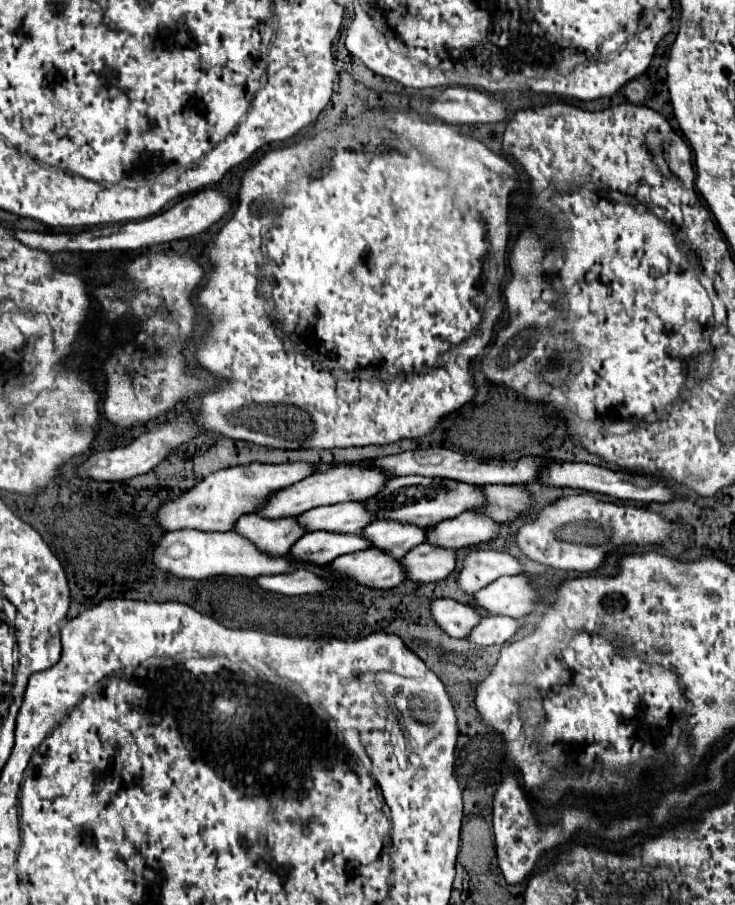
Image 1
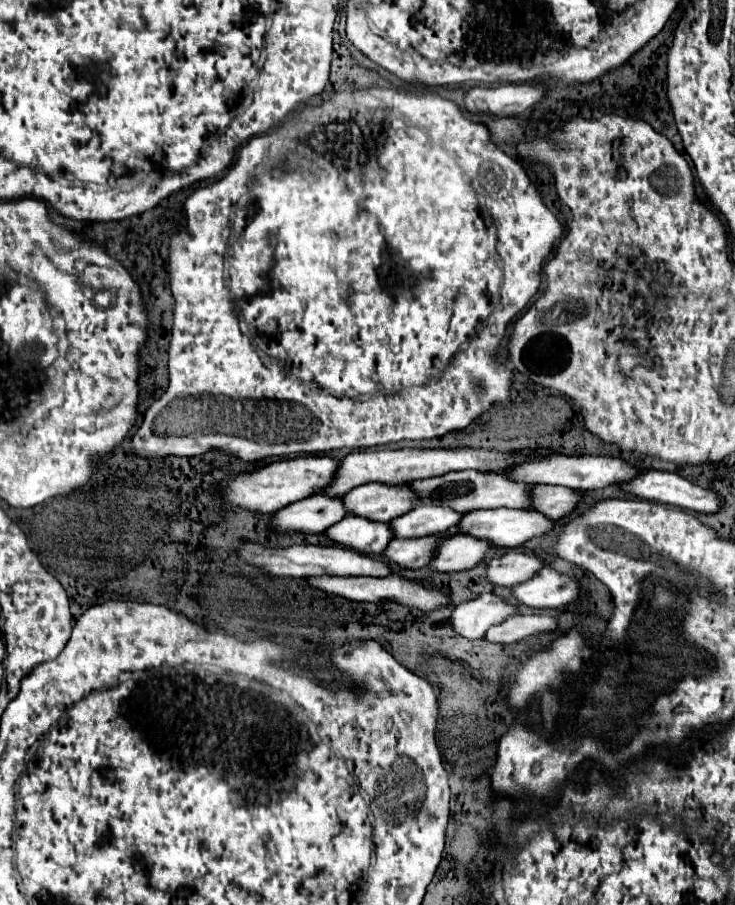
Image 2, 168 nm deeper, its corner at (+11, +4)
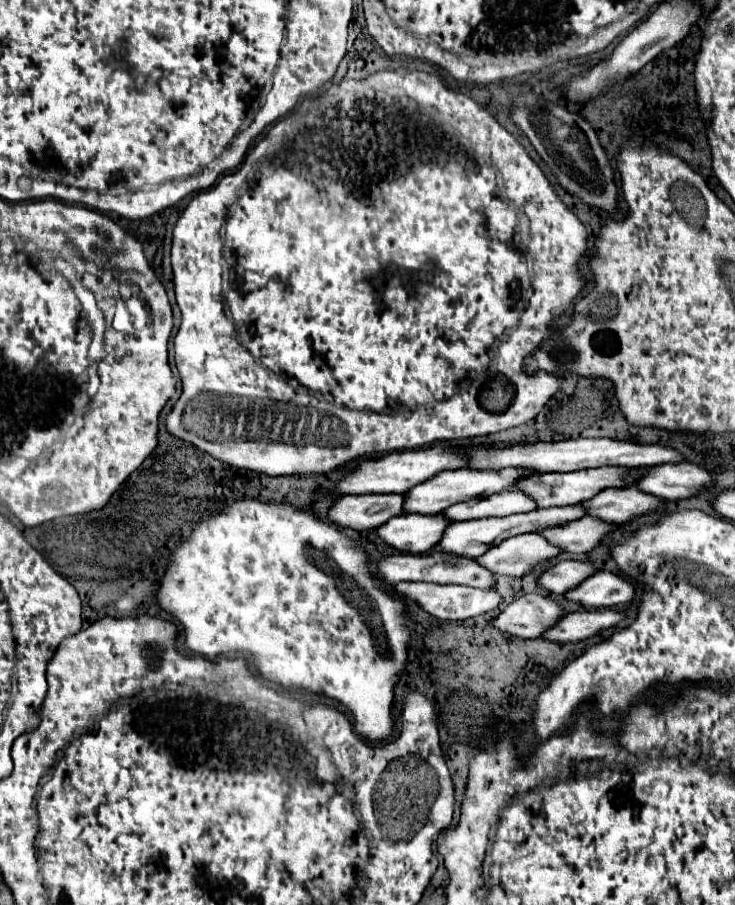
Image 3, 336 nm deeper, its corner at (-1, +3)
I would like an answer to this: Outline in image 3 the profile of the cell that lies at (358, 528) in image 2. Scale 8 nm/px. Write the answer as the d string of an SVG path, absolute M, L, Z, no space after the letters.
M442 512L438 516L402 514L388 520L376 532L386 544L402 552L426 554L426 552L434 552L434 544L442 540L442 532L446 530L446 524L452 524L452 520L446 520Z

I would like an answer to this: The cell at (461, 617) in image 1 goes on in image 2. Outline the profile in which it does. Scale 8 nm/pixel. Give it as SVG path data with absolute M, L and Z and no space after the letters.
M484 593L454 607L452 627L466 639L482 639L490 625L506 619L512 613L516 613L516 609L502 597L498 597L496 593Z

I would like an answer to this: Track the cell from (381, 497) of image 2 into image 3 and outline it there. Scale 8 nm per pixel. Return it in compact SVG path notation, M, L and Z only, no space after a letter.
M462 468L456 472L440 472L434 478L414 486L408 492L406 498L406 514L438 514L444 512L446 508L458 504L458 502L466 502L478 496L490 496L502 490L508 490L512 486L516 486L520 480L530 478L538 474L536 470L528 470L528 468L504 468L504 470L472 470L472 468Z

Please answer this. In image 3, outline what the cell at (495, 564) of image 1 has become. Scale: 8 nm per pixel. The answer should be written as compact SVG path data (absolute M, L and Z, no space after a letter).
M562 560L538 578L538 586L554 594L566 594L570 588L576 588L582 584L582 580L586 580L586 576L592 576L594 572L598 572L598 568L590 562Z

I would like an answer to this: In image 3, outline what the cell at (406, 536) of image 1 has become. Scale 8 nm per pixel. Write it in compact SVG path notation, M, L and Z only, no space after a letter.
M506 490L488 498L468 500L466 504L454 504L444 514L458 522L458 520L474 520L474 518L488 518L488 516L510 516L518 512L532 512L536 510L534 498L526 496L522 490Z

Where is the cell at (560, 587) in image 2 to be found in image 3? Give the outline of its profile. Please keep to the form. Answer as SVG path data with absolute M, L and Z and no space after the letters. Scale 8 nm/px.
M600 570L564 596L566 600L582 604L584 608L612 608L630 602L634 594L636 586L628 578Z

